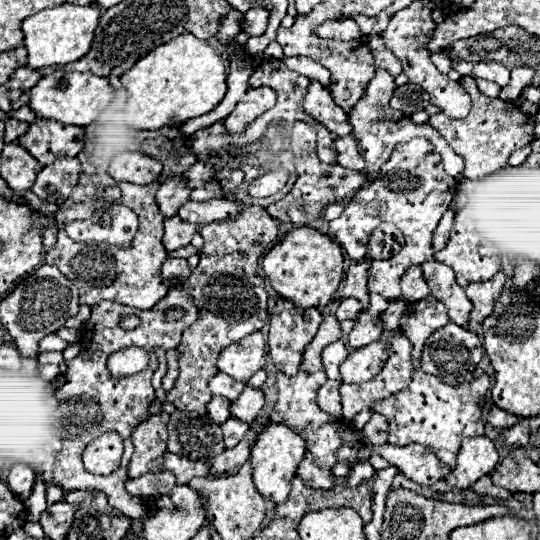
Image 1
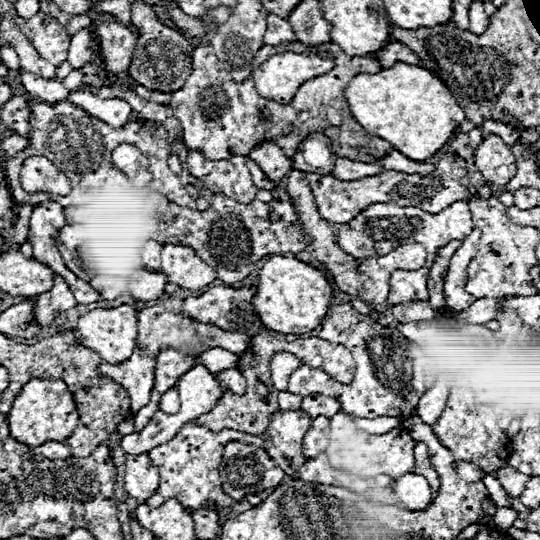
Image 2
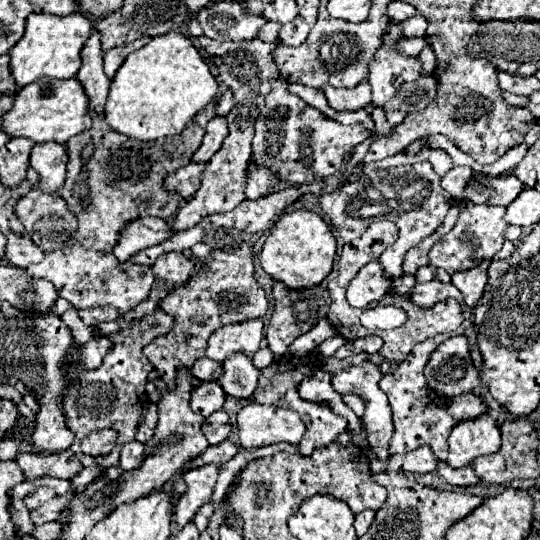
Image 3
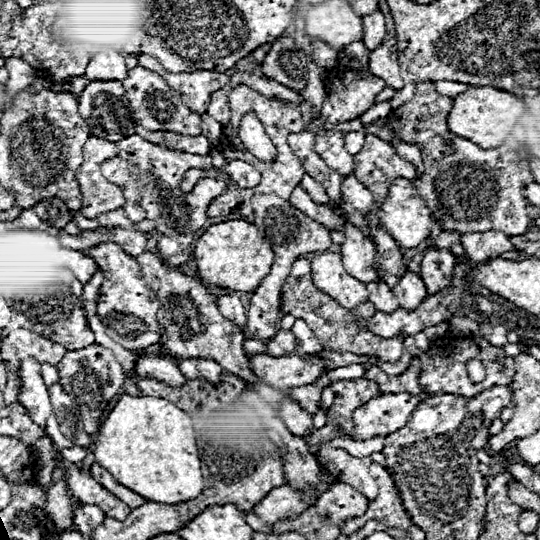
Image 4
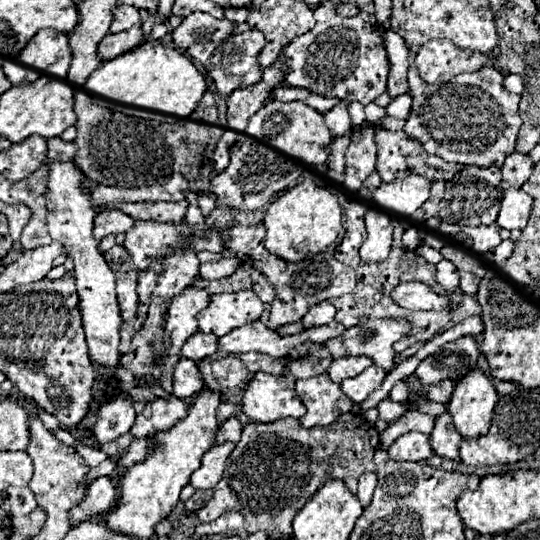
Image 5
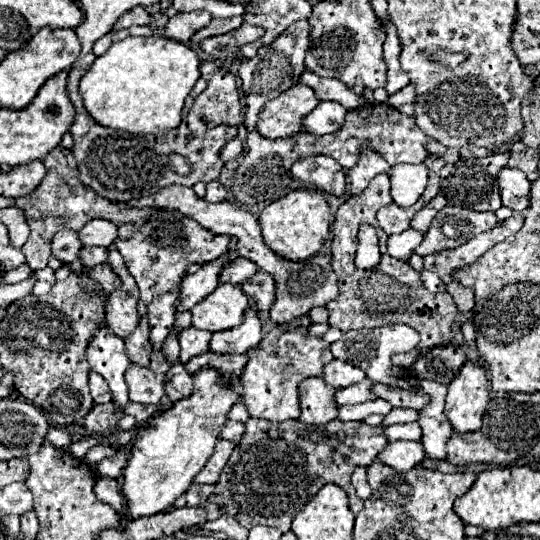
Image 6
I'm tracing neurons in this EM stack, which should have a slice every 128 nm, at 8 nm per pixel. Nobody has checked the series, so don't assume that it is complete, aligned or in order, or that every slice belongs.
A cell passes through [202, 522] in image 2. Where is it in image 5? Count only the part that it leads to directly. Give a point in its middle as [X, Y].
[443, 393]

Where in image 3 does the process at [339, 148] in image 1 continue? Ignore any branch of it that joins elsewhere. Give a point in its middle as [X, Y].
[470, 110]

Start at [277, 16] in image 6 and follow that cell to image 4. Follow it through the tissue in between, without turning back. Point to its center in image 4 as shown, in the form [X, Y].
[21, 343]

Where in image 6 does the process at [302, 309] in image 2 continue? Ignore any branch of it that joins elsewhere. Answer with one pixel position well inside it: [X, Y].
[295, 228]

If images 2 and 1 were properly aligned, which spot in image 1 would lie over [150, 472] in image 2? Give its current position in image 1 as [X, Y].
[419, 452]

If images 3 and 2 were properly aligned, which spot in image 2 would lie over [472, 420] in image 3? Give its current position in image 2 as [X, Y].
[198, 511]

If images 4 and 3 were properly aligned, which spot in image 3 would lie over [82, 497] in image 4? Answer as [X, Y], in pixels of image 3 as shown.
[139, 6]

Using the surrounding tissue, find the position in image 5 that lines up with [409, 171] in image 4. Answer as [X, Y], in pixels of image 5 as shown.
[307, 430]

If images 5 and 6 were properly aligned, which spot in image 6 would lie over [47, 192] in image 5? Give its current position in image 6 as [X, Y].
[40, 208]

